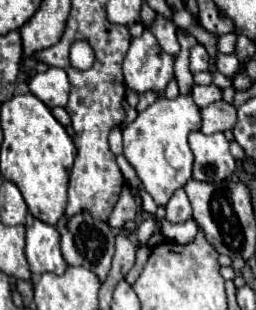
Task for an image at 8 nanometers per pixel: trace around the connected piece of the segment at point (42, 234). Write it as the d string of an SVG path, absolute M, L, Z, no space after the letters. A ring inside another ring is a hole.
M35 219L33 225L27 229L25 257L33 277L39 277L49 271L61 275L67 269L59 247L59 231L39 219Z

